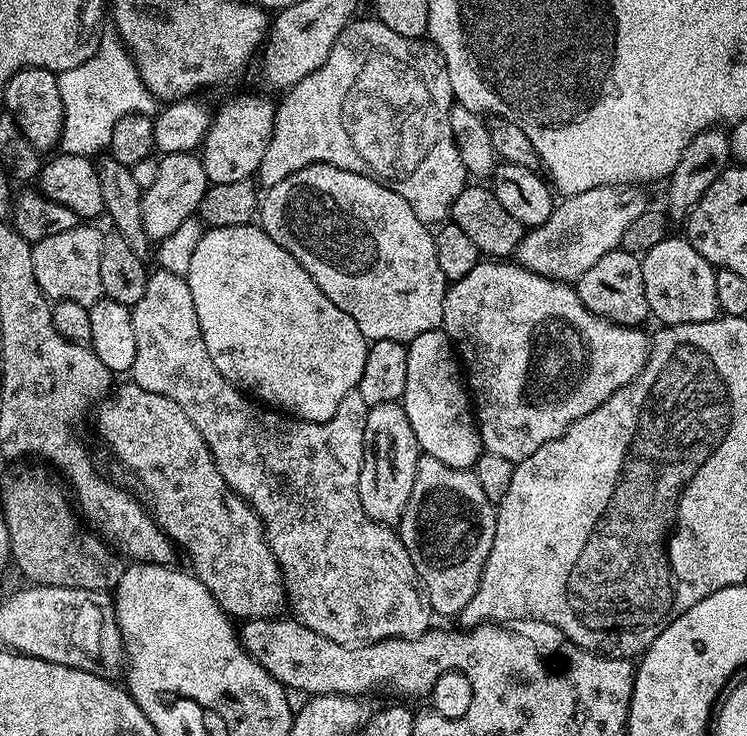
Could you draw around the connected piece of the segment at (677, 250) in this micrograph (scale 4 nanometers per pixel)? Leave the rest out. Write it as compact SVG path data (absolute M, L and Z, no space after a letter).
M669 234L650 251L640 256L642 266L642 286L646 286L648 311L657 316L664 326L689 324L690 322L710 322L721 315L718 306L714 278L716 269L683 235Z

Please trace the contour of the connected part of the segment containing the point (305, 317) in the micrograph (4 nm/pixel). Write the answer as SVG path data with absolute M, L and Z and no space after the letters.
M255 223L208 228L190 258L186 279L190 294L194 294L194 310L198 310L198 326L202 326L210 362L222 378L246 390L249 397L297 420L326 422L342 406L342 398L359 389L369 340L346 310L338 310L318 290L318 282L306 274L298 258L282 250L263 228Z

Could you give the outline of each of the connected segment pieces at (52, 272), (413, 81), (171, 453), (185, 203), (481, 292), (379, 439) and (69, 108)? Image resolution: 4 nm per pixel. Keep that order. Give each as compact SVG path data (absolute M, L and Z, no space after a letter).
M80 222L62 234L35 241L32 246L34 278L49 301L69 300L91 308L102 299L102 246L105 233L91 228L91 223Z
M353 19L352 23L342 30L342 34L338 34L328 61L318 66L314 74L306 74L302 82L287 89L283 93L284 101L276 104L274 130L270 146L266 146L266 154L262 154L259 183L265 189L272 188L282 182L282 178L290 178L290 174L302 170L308 164L316 164L316 158L328 156L316 154L316 146L312 146L316 140L314 124L316 120L322 120L322 92L342 92L346 94L346 128L352 140L362 146L362 150L370 150L368 164L376 174L376 179L382 176L384 180L402 180L398 182L398 186L394 186L394 194L402 194L402 198L410 202L410 210L418 214L423 224L443 225L451 217L454 198L462 194L470 180L468 172L462 166L462 158L458 158L458 146L450 130L450 110L454 97L446 62L440 49L427 39L402 38L402 34L394 34L394 30L390 30L390 26L386 26L381 20L360 19Z
M125 382L119 388L120 385L95 409L96 428L101 438L112 447L113 454L140 483L139 495L156 525L183 555L184 552L188 555L192 575L198 577L210 594L214 594L218 606L222 606L229 616L240 622L279 617L283 613L280 611L286 608L284 581L264 536L260 515L228 485L226 478L222 478L202 434L198 434L194 422L186 418L178 402L170 402L170 398L142 390L142 386L131 382Z
M165 152L157 159L158 178L144 190L142 198L142 224L146 226L149 241L165 240L169 234L174 234L186 218L196 216L200 203L210 187L206 178L204 161L199 155L191 152Z
M496 258L485 259L476 264L474 270L470 270L470 274L466 274L466 278L458 278L449 283L448 293L442 306L442 318L444 319L442 330L451 338L452 347L462 365L463 375L466 377L466 387L474 405L474 415L480 430L483 451L498 454L502 458L510 458L514 462L530 458L530 454L534 454L534 450L538 450L538 446L546 446L546 442L561 436L570 425L578 422L578 418L590 414L590 410L598 410L598 406L602 406L602 402L606 402L619 388L626 387L640 373L644 363L648 361L649 333L640 332L644 330L639 327L626 328L622 324L611 324L606 318L586 310L571 283L563 280L551 280L545 276L534 274L518 263L501 262Z
M403 403L374 404L369 407L364 447L367 452L366 466L358 474L358 498L362 502L362 510L366 510L374 522L399 525L406 502L410 502L410 490L414 490L414 474L418 472L422 455Z
M106 20L101 24L99 45L94 54L78 67L58 74L63 106L63 134L60 139L63 153L93 157L110 145L114 126L125 116L157 113L158 101L142 82L140 71L132 60L131 52L117 32L116 24Z

